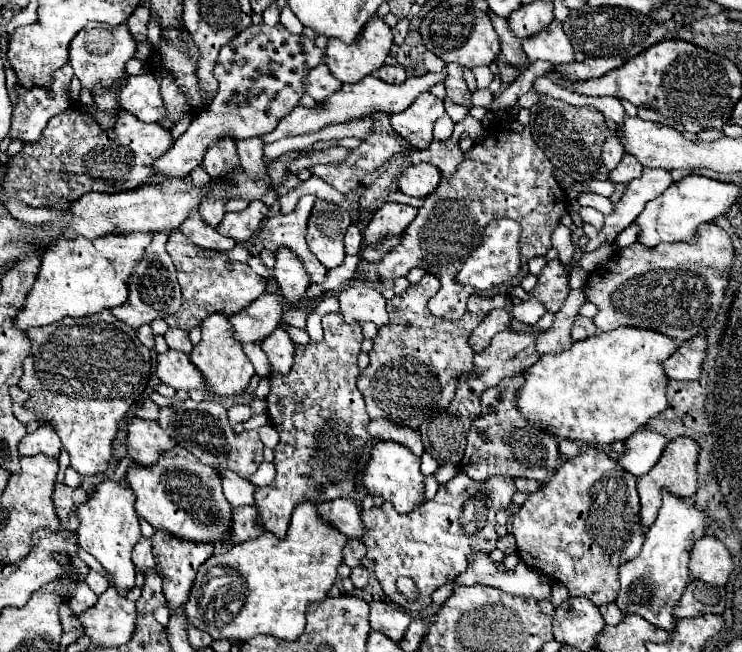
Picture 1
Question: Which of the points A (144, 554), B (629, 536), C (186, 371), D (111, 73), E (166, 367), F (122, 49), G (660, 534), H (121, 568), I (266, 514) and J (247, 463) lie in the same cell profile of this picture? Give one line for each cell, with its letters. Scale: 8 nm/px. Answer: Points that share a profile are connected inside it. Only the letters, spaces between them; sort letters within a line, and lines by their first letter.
A
B
C E
D F
G
H
I
J

